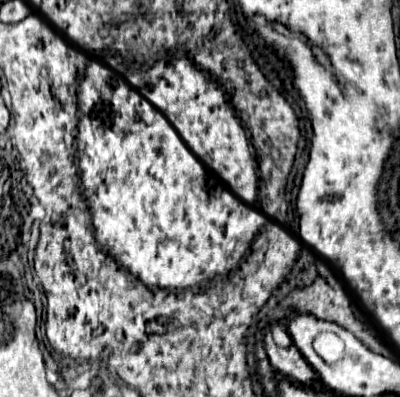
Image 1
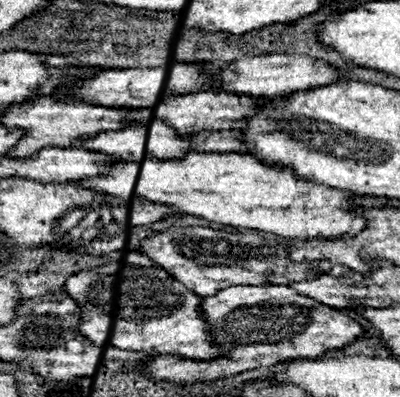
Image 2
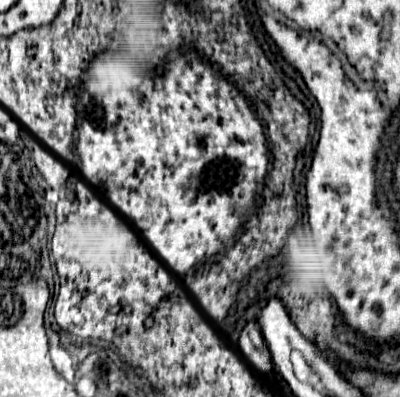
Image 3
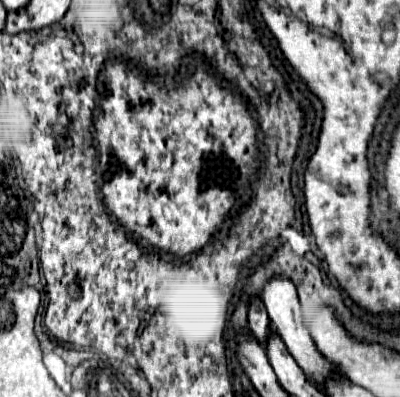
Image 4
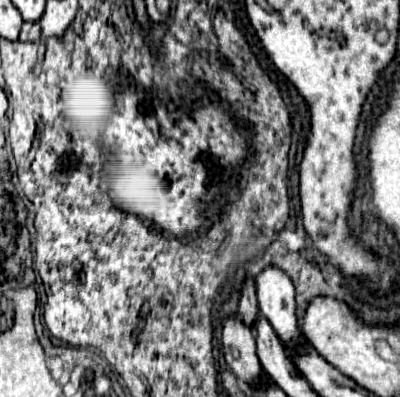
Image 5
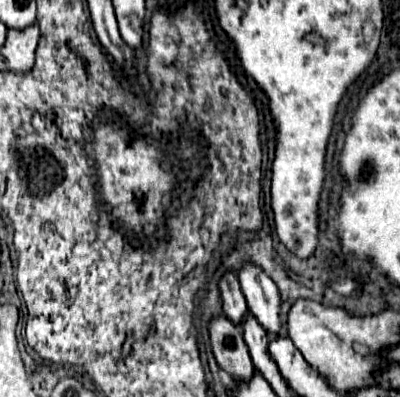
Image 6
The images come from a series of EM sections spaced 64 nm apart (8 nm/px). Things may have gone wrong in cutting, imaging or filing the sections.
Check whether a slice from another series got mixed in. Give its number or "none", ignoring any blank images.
2

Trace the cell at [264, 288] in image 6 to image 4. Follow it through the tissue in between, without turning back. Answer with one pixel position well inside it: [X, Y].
[283, 305]

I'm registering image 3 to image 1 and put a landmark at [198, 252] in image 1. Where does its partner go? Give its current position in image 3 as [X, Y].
[189, 250]

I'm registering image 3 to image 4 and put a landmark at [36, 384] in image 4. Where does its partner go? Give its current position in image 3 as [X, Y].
[41, 379]

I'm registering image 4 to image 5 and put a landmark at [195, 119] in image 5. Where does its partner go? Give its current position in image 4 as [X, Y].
[196, 116]

